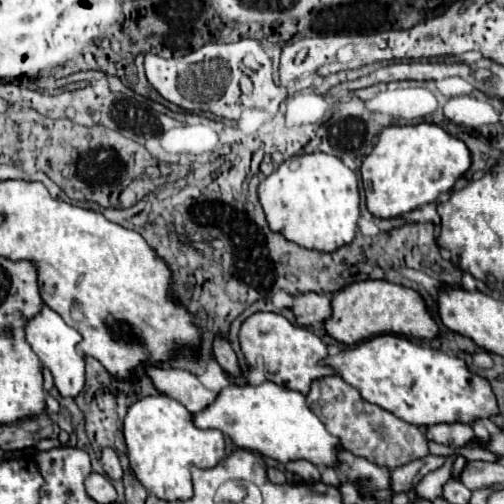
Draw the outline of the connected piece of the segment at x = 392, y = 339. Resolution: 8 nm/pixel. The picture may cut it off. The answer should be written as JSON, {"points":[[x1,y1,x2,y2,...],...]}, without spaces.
{"points":[[375,335,353,349,345,349,325,359,349,385,359,389,361,397,375,403,407,423,417,427,437,423,465,423,489,419,499,413,497,397,489,379,469,371,461,357,451,357,439,349,411,343,397,335]]}

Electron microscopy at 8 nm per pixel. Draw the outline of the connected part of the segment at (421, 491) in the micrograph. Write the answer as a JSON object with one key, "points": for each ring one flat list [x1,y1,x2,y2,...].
{"points":[[455,453,455,455,449,455,447,461,445,461,445,465,443,465,441,469,425,475,423,481,421,481,421,483,417,485,417,489,415,489,417,495,419,495,419,497,425,497,425,499,429,499,429,501,441,497,441,495,443,495,443,485,451,479,451,477,449,477,449,469,453,467,455,459,457,459,457,453]]}

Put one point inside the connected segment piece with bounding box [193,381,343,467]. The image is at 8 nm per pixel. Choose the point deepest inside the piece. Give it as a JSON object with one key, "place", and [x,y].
{"place":[269,419]}

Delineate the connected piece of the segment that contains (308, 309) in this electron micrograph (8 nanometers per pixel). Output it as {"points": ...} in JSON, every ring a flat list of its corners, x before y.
{"points":[[301,293,293,297,291,311,299,325,321,323,331,315,331,295,329,293]]}

